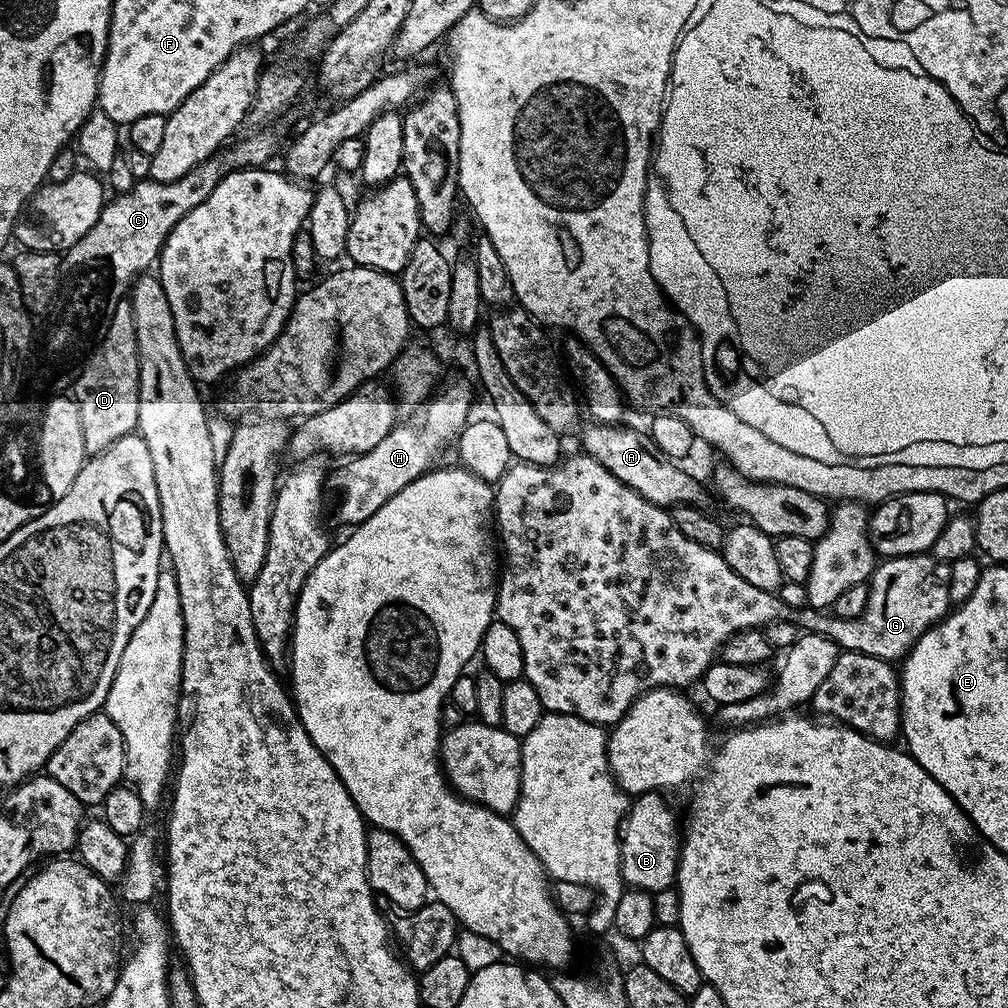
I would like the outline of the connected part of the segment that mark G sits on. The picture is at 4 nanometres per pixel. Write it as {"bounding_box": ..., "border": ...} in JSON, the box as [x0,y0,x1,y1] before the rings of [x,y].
{"bounding_box":[798,554,950,662],"border":[[[930,554],[917,556],[902,556],[892,559],[881,559],[872,573],[868,584],[868,605],[858,618],[838,618],[815,608],[805,607],[799,613],[798,623],[805,633],[813,632],[819,636],[830,638],[845,652],[861,652],[874,658],[882,658],[889,662],[903,661],[908,652],[922,638],[922,634],[933,624],[939,624],[950,611],[950,568],[941,560],[936,560]]]}

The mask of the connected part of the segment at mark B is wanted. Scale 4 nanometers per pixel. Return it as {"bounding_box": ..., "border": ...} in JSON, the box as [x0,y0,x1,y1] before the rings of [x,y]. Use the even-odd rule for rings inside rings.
{"bounding_box":[620,792,682,892],"border":[[[641,792],[629,803],[628,814],[624,818],[620,833],[620,873],[628,888],[640,888],[644,892],[665,892],[673,887],[680,869],[680,846],[682,824],[676,821],[676,812],[664,801],[665,793]]]}

